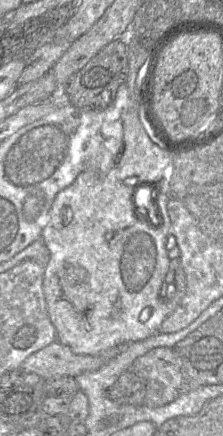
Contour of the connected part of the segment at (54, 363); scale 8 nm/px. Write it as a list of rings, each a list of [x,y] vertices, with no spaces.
[[[55,341],[31,354],[21,365],[25,373],[35,373],[43,379],[63,376],[77,377],[82,373],[101,368],[113,357],[122,353],[127,345],[118,345],[97,355],[80,355]]]

